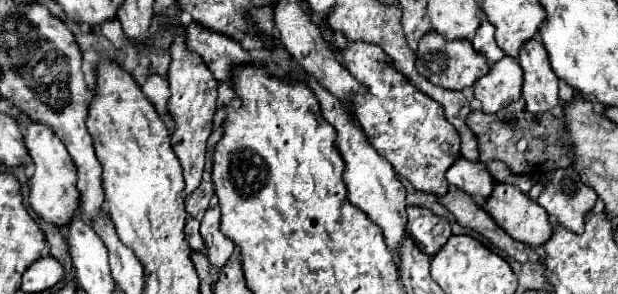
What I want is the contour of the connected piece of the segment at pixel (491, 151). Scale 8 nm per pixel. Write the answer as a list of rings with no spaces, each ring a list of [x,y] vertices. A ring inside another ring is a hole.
[[[522,99],[514,101],[506,109],[492,115],[486,115],[482,111],[472,111],[466,119],[466,125],[472,129],[472,133],[478,139],[480,163],[498,159],[508,163],[512,173],[524,173],[524,175],[544,175],[552,169],[570,165],[570,153],[560,143],[560,137],[564,131],[562,121],[552,113],[530,115]]]

